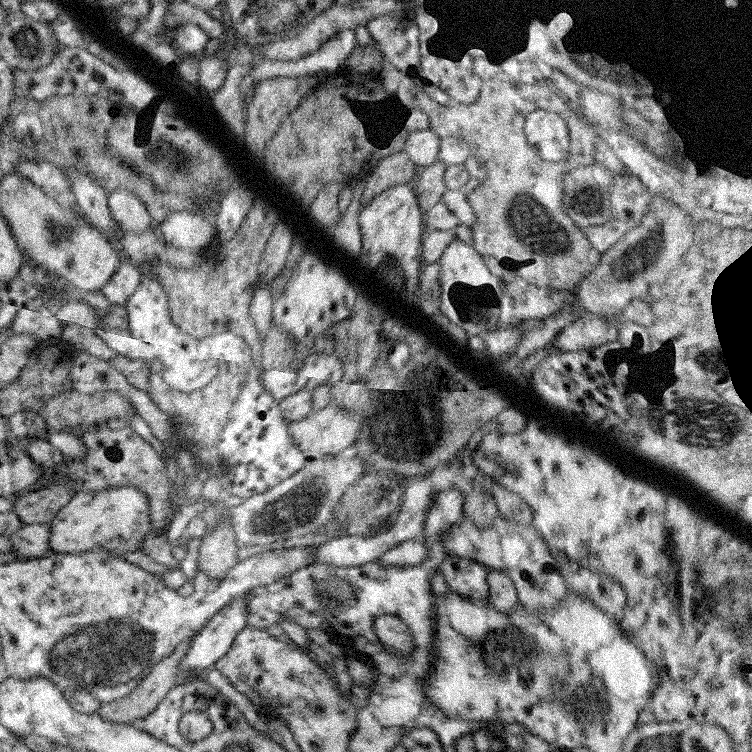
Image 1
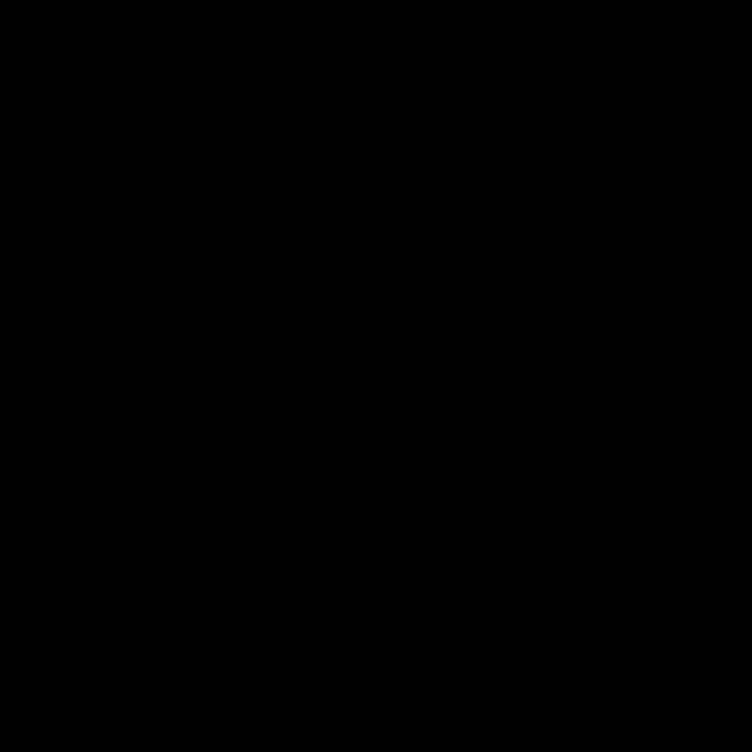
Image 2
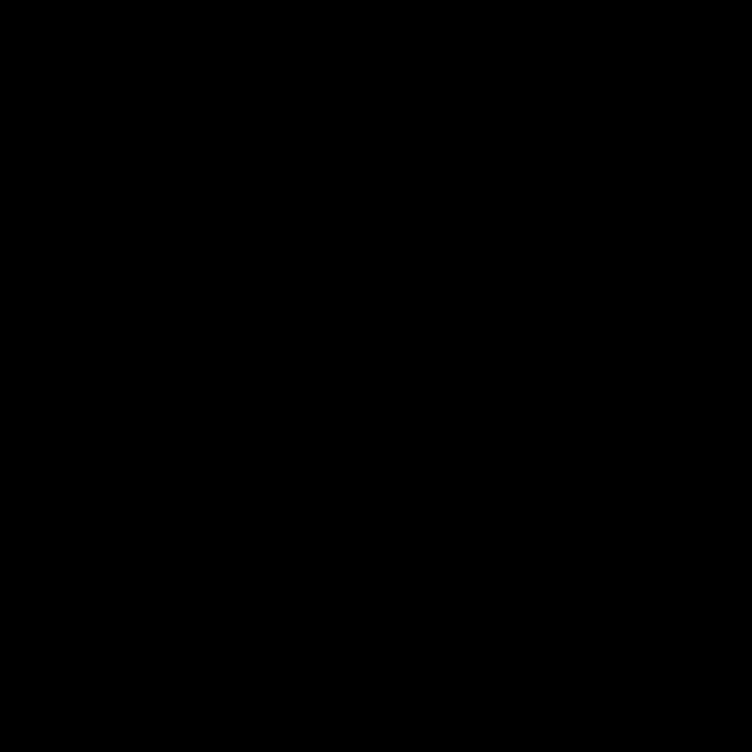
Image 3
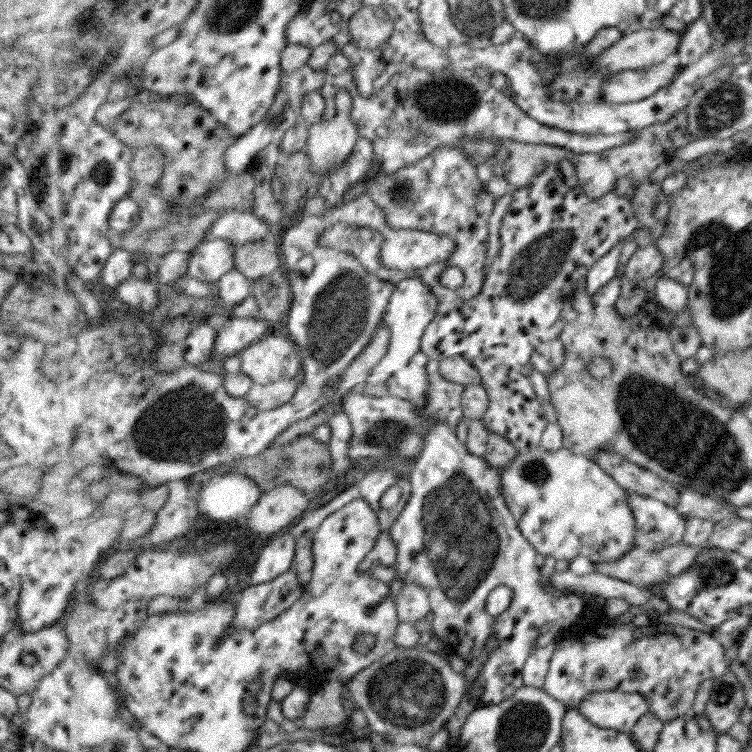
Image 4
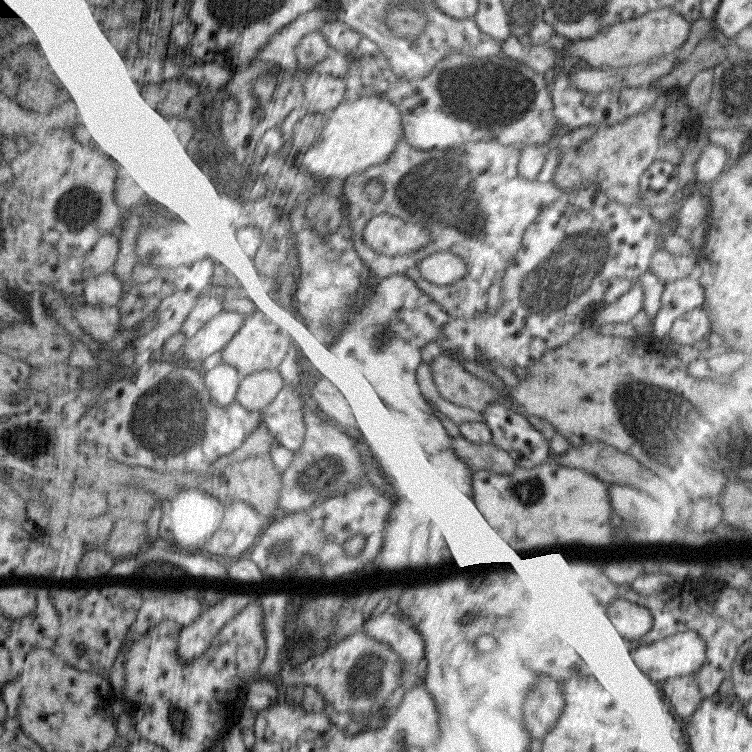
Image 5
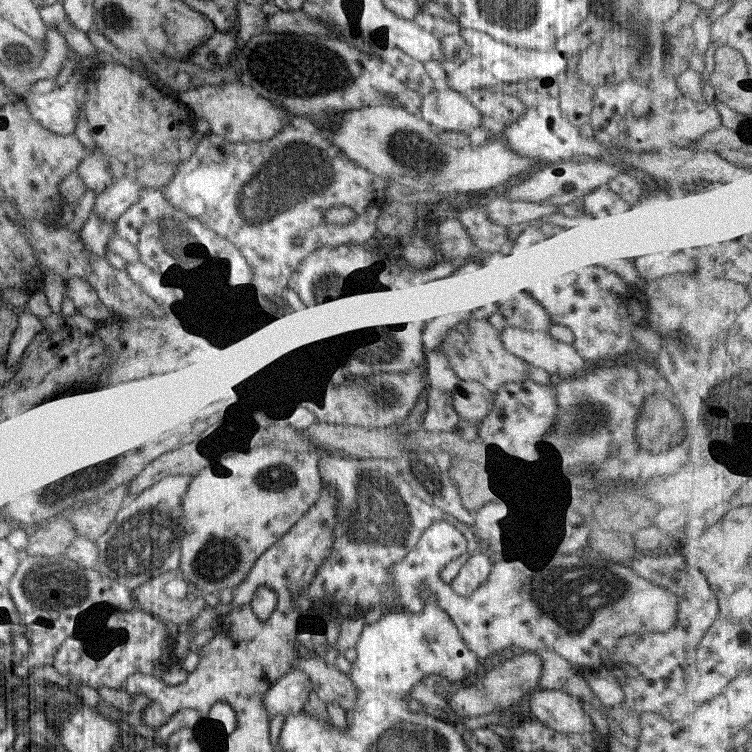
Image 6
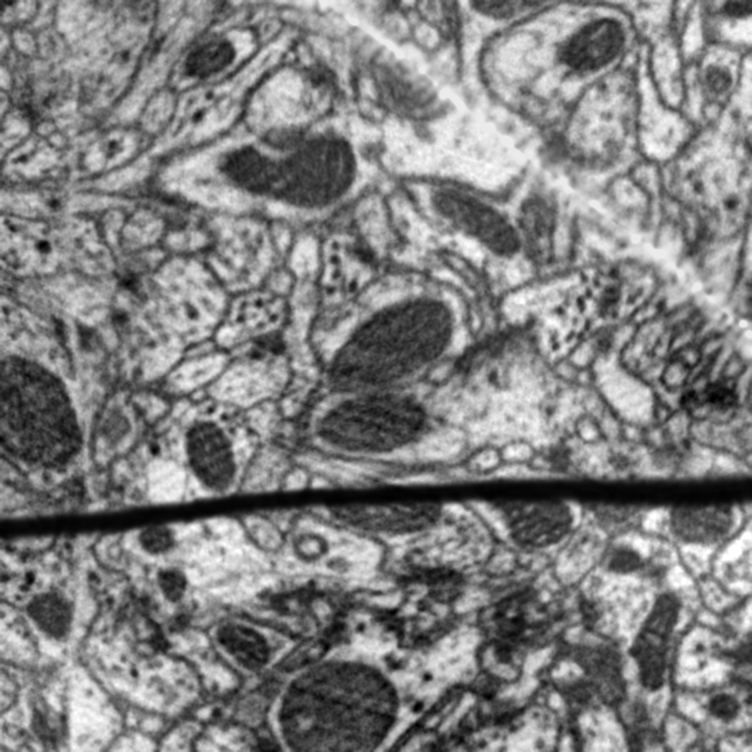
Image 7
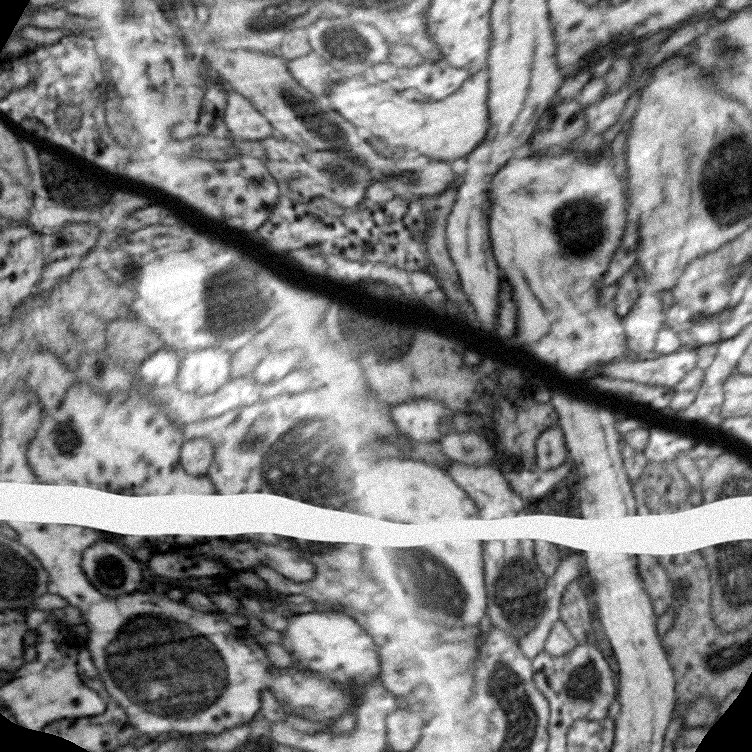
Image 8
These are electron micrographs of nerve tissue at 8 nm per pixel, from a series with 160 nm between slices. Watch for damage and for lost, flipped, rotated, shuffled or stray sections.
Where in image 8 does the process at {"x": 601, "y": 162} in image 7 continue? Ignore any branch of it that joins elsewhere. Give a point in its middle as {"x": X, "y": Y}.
{"x": 708, "y": 288}

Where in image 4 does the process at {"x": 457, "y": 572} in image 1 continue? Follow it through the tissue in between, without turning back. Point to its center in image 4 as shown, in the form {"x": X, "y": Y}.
{"x": 261, "y": 604}

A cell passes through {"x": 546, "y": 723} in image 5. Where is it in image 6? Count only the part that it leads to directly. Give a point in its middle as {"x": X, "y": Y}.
{"x": 187, "y": 751}

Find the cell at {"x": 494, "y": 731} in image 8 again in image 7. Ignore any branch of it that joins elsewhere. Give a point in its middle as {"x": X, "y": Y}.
{"x": 641, "y": 596}

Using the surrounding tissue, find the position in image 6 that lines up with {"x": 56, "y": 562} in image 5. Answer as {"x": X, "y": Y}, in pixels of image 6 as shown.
{"x": 693, "y": 546}

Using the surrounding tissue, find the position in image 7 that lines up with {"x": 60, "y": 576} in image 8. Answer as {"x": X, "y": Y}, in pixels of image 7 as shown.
{"x": 206, "y": 674}

